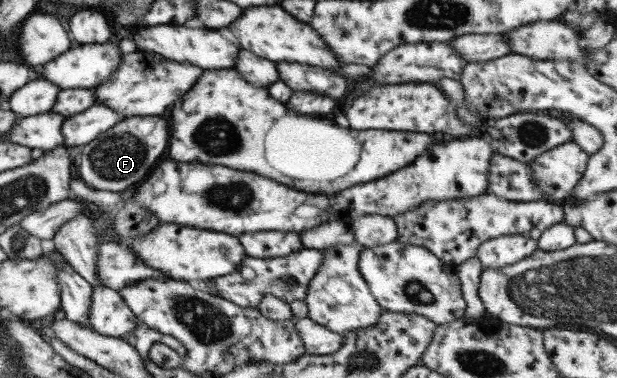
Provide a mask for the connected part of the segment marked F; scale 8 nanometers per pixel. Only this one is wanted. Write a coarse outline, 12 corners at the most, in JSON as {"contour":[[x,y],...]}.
{"contour":[[167,116],[128,117],[83,145],[80,178],[128,193],[170,140]]}

